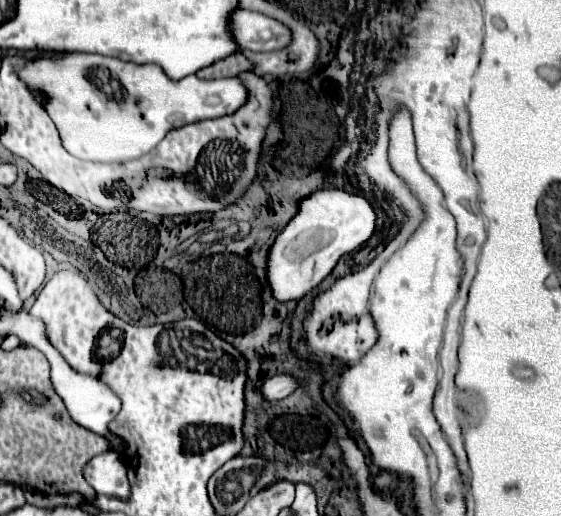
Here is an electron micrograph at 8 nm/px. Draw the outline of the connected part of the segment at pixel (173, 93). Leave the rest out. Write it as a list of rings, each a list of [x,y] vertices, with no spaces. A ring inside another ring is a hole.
[[[64,54],[58,58],[40,58],[36,64],[24,66],[20,72],[30,82],[30,88],[36,88],[36,92],[44,92],[48,96],[46,110],[58,128],[62,146],[72,156],[88,162],[126,162],[126,160],[140,158],[148,154],[166,136],[170,128],[180,128],[190,122],[234,114],[248,98],[248,88],[240,78],[200,80],[192,74],[176,82],[170,80],[162,72],[162,68],[154,64],[138,66],[132,62],[122,62],[118,58],[96,56],[96,54]],[[96,66],[104,66],[106,70],[112,70],[112,74],[120,78],[120,84],[124,84],[124,102],[120,102],[120,106],[116,106],[116,102],[112,102],[112,98],[108,98],[88,77],[88,70],[96,70]]]

